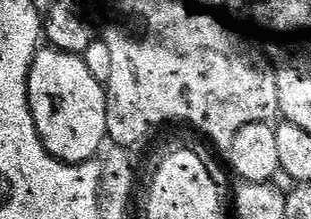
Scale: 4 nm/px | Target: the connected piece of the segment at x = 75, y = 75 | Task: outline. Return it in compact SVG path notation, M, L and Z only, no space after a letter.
M52 47L38 48L33 56L33 66L29 69L29 110L35 119L37 136L40 137L45 150L52 157L64 163L80 163L92 161L98 155L101 144L105 145L105 104L106 86L93 78L93 73L85 69L84 60L76 53L61 53Z

